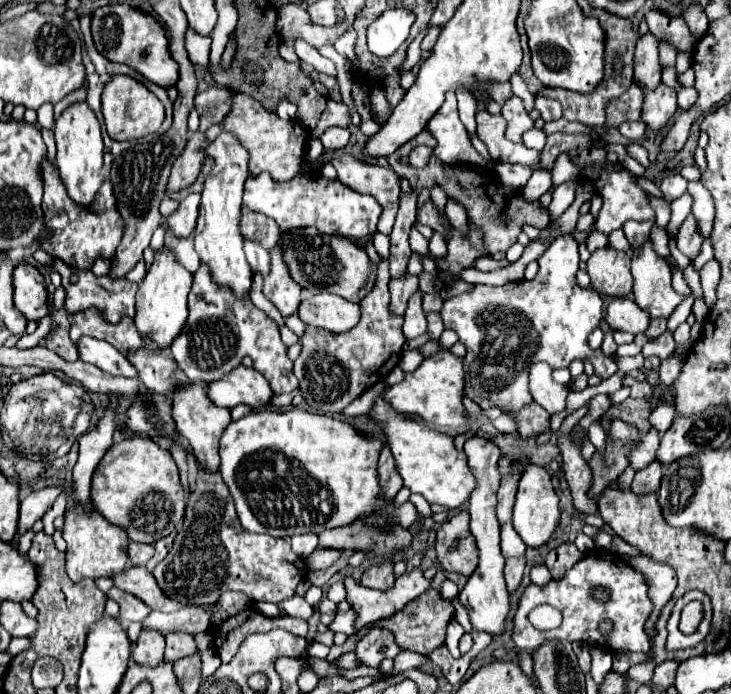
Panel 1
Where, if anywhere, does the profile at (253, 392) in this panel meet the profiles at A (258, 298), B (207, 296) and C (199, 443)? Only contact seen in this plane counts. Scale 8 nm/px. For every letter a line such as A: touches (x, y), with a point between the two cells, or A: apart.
A: apart
B: touches (265, 379)
C: touches (213, 402)

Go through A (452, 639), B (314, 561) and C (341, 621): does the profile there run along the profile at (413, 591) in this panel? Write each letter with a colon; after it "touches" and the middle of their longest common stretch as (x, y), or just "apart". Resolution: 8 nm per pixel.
A: apart
B: apart
C: touches (354, 619)

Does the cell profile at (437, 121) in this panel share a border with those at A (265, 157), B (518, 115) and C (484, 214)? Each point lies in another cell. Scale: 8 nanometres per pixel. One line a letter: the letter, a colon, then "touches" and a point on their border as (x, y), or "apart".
A: apart
B: apart
C: touches (454, 164)

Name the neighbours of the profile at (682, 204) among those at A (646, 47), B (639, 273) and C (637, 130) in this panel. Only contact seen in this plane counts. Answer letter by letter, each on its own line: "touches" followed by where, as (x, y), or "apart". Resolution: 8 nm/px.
A: apart
B: apart
C: apart

